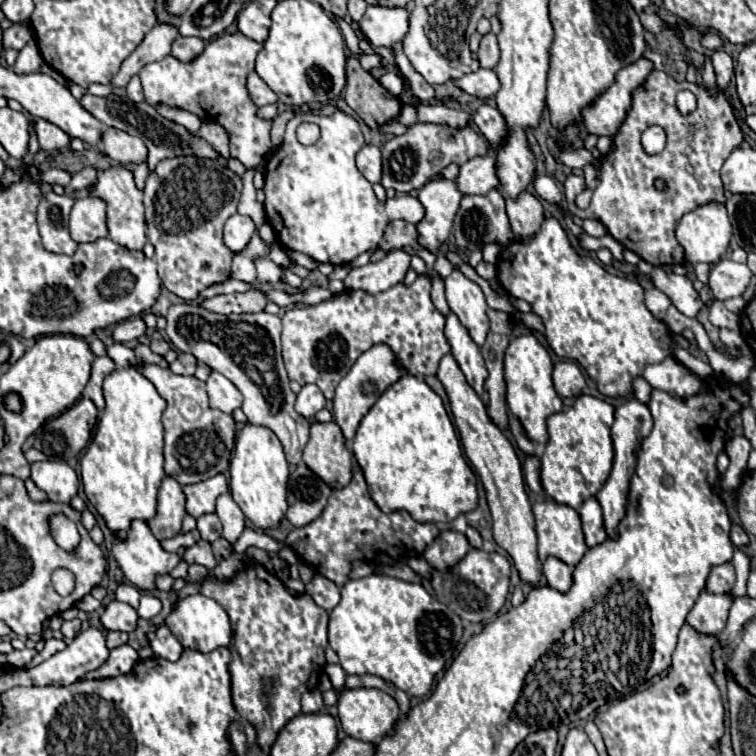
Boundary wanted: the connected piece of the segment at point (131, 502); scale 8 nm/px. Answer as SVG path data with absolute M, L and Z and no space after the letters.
M116 368L104 378L106 408L96 434L86 448L82 466L82 484L90 504L104 516L110 530L126 536L134 518L150 520L156 512L158 484L164 478L162 456L162 412L166 400L138 368Z

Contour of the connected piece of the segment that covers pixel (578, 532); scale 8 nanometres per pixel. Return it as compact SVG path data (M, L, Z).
M536 502L532 512L536 520L540 560L556 556L568 566L576 566L588 550L578 512L566 508L566 504L554 502Z

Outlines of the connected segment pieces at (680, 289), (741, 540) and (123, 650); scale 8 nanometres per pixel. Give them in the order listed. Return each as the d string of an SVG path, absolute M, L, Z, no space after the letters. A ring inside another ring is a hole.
M654 268L652 278L654 278L654 286L662 290L684 316L694 318L698 310L704 306L698 292L692 288L692 282L686 276L666 274L660 268Z
M732 524L732 530L730 530L730 540L732 540L732 544L734 544L736 548L740 548L740 546L746 546L746 544L748 544L748 534L744 532L744 528L742 528L742 526Z
M122 644L118 648L114 648L110 652L110 660L94 670L94 672L88 672L86 676L82 676L82 680L90 680L90 678L112 678L112 676L120 676L120 674L128 674L138 662L138 652L128 646L128 644Z

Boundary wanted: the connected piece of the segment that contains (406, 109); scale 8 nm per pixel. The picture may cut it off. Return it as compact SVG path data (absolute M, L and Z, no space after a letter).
M404 104L398 120L400 120L402 124L406 124L406 126L416 124L416 106L414 106L414 104Z

